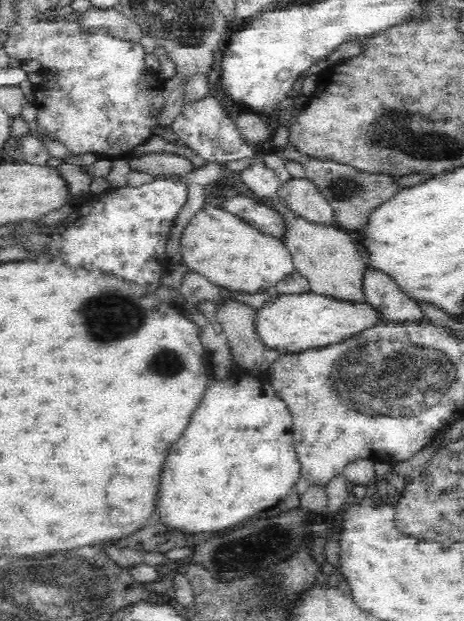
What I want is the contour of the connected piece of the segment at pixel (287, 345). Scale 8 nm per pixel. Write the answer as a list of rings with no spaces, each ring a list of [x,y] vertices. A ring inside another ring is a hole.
[[[275,294],[253,312],[253,330],[265,348],[276,350],[280,355],[302,352],[308,348],[320,348],[376,324],[378,316],[370,305],[341,303],[330,297],[306,294]]]

